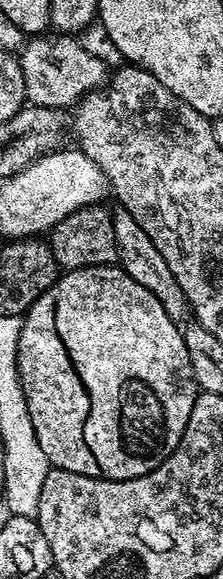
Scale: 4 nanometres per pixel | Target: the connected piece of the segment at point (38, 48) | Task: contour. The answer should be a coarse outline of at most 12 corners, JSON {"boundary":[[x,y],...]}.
{"boundary":[[68,33],[18,51],[27,102],[68,109],[110,70]]}

